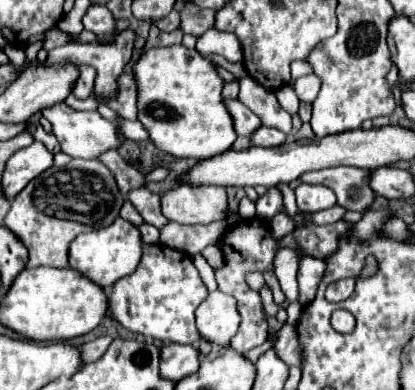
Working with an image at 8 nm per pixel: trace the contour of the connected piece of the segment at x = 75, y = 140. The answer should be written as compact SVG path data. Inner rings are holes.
M55 103L41 111L41 115L53 125L53 133L61 145L61 151L79 157L79 159L99 159L105 151L119 149L123 143L123 137L117 133L117 125L105 117L101 117L97 111L75 111L67 107L65 103Z

